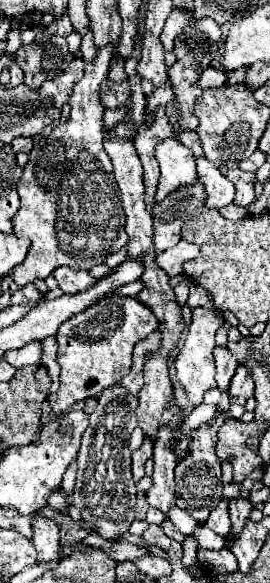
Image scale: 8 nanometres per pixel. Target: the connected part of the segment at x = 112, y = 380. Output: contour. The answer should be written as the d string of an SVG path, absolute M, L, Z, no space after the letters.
M109 296L99 300L85 312L73 316L73 320L61 324L55 336L59 344L57 362L61 366L61 384L55 394L47 396L53 412L63 414L75 402L97 396L127 376L131 368L133 346L157 326L159 320L153 316L153 312L143 302L139 302L139 298L129 296Z

